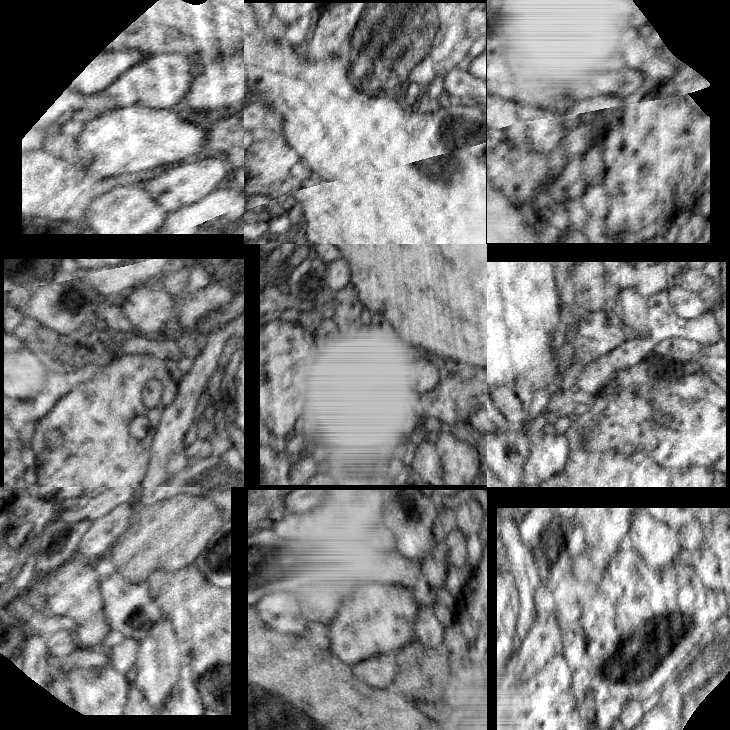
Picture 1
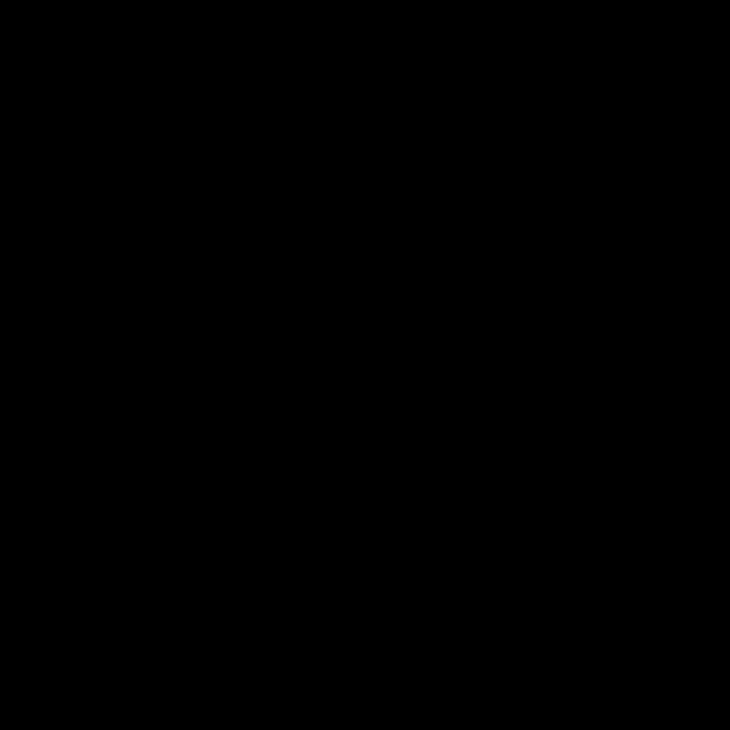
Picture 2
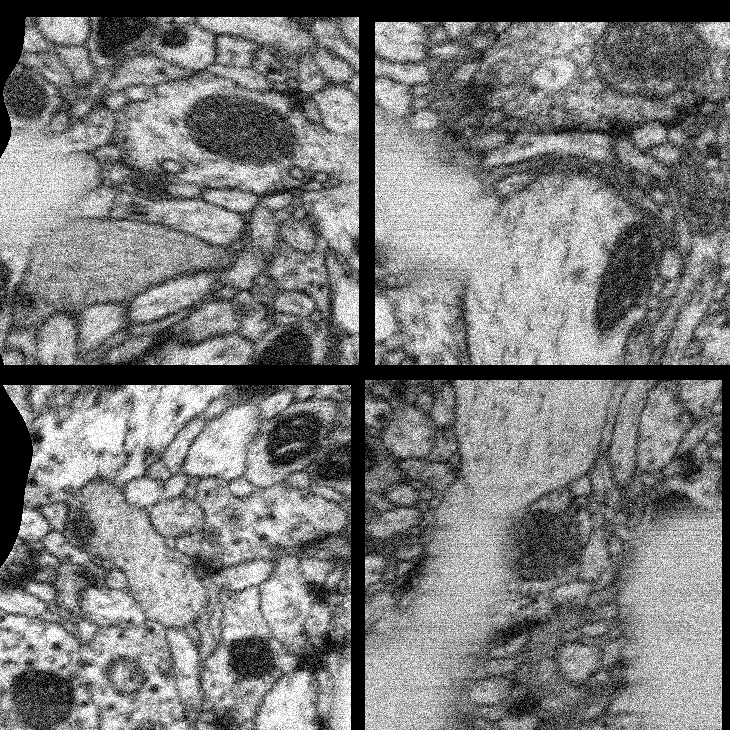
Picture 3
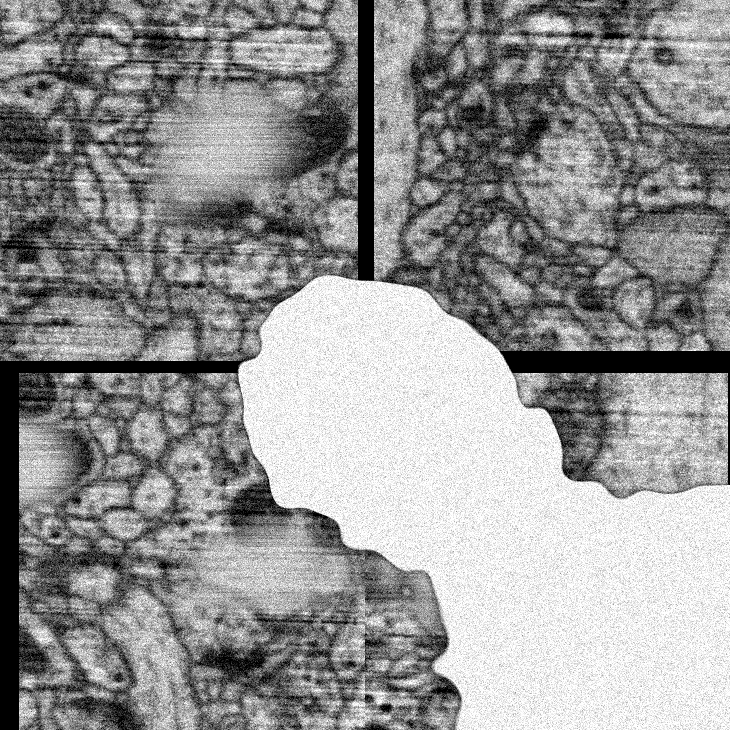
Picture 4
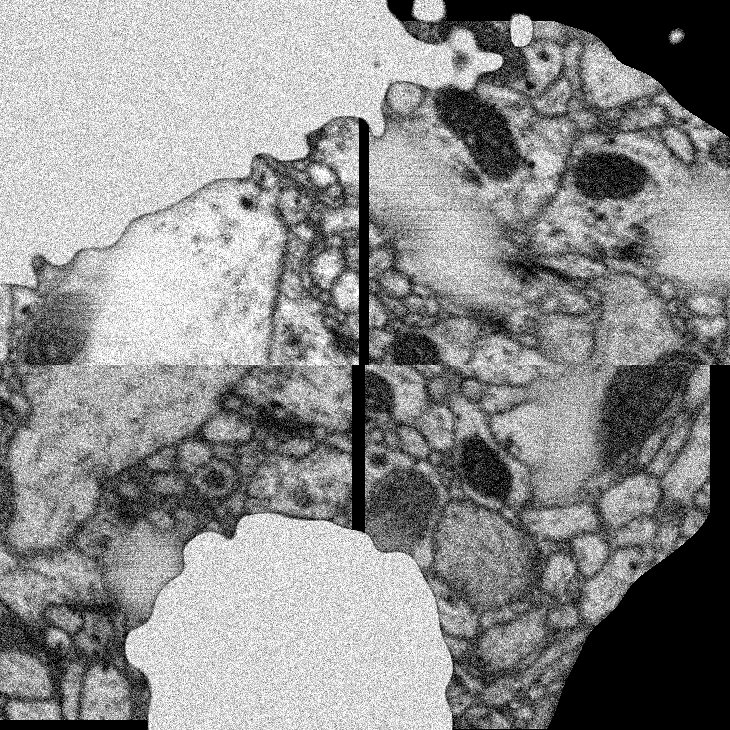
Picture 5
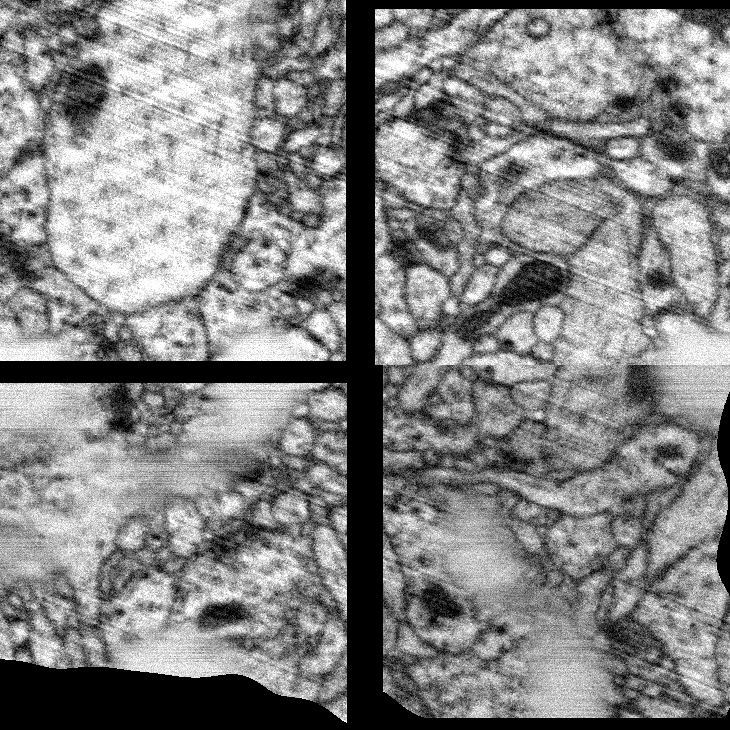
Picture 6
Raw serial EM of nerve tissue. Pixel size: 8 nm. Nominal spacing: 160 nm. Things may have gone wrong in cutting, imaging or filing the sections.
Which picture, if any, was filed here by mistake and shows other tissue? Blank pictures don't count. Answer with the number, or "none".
none

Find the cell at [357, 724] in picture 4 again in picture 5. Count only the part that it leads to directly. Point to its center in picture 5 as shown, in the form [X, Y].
[505, 159]

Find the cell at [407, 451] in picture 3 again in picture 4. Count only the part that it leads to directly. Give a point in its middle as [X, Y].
[98, 53]

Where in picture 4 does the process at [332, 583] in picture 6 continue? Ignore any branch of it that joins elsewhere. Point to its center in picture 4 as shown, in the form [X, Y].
[122, 208]

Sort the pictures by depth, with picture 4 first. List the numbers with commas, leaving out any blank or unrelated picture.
4, 6, 1, 5, 3

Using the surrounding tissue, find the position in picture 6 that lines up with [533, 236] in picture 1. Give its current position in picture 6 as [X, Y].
[49, 265]

